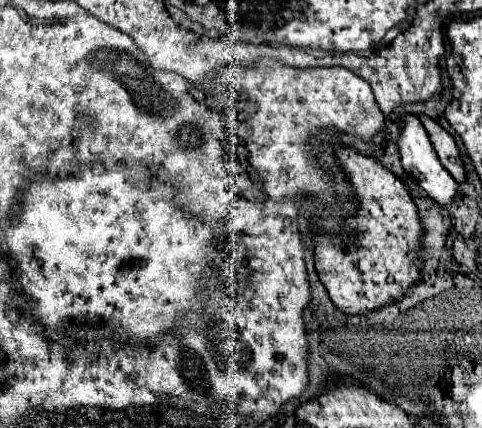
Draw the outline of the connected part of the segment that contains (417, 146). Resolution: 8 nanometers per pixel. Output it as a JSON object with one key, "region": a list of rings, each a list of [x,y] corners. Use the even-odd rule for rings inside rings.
{"region":[[[404,115],[402,117],[402,129],[400,129],[400,137],[398,137],[398,151],[400,151],[400,161],[402,161],[402,167],[408,175],[412,175],[418,185],[440,205],[444,203],[450,203],[454,197],[456,197],[456,189],[458,189],[458,183],[450,177],[450,173],[442,167],[442,163],[438,161],[438,155],[434,153],[434,147],[426,135],[426,129],[424,125],[420,123],[420,119],[416,115]]]}

